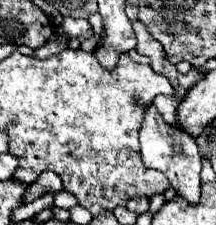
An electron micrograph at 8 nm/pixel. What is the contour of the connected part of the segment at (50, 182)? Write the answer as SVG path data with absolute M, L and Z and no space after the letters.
M45 171L45 173L41 173L41 175L37 177L35 183L31 183L29 193L25 193L25 203L31 203L31 201L39 199L39 197L45 195L45 193L59 193L61 189L63 189L63 183L61 183L61 179L57 177L57 173Z

